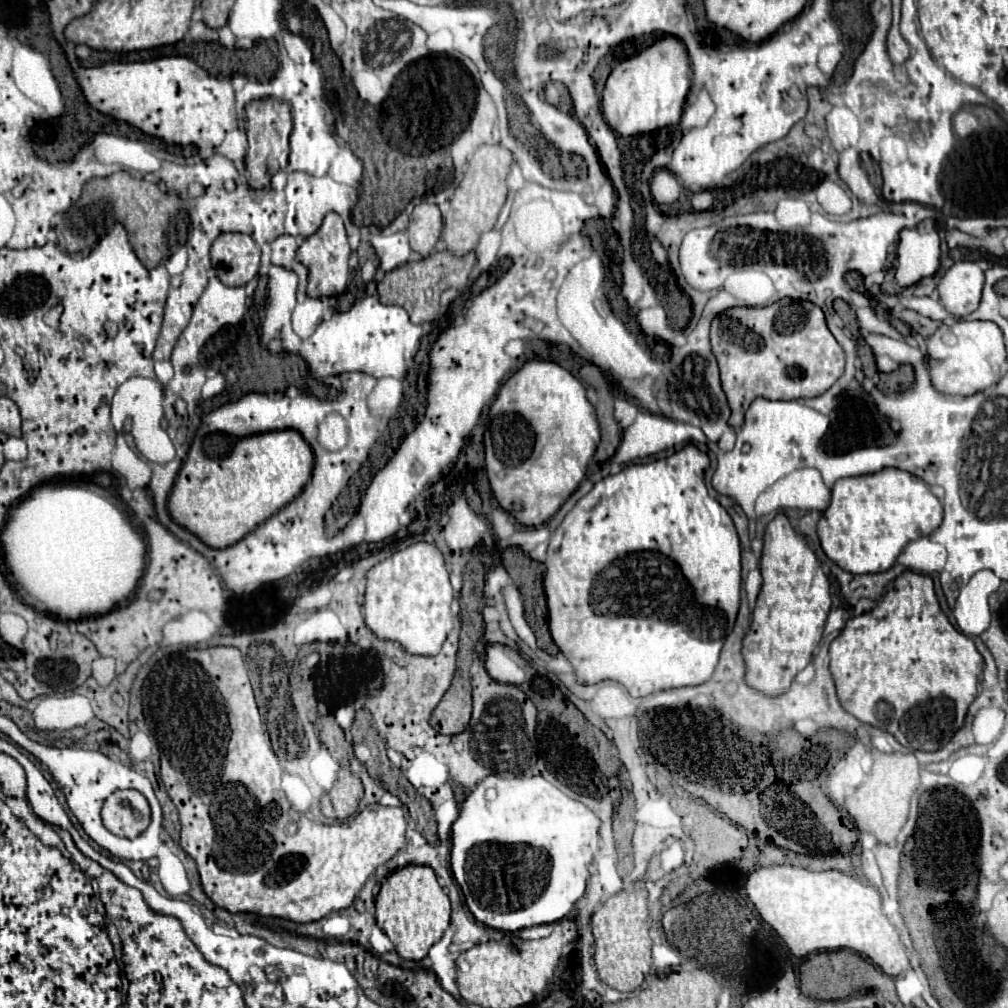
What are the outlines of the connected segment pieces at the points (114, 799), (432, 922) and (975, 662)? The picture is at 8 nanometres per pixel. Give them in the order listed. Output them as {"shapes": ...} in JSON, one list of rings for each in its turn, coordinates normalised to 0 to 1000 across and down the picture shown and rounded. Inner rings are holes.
{"shapes":[[[[113,785],[103,795],[101,814],[113,828],[135,832],[149,818],[149,799],[139,785]]],[[[403,858],[389,866],[373,890],[373,916],[387,930],[399,951],[419,953],[446,918],[446,892],[423,858]]],[[[897,566],[893,572],[889,572],[887,578],[883,578],[879,590],[875,590],[871,596],[869,596],[869,602],[853,612],[845,612],[839,616],[837,624],[833,626],[833,630],[823,638],[823,644],[821,644],[821,650],[823,650],[823,666],[825,666],[825,674],[829,678],[829,689],[831,689],[831,695],[833,699],[843,707],[847,709],[851,715],[855,717],[861,717],[865,721],[871,721],[871,723],[877,723],[881,727],[885,727],[889,731],[889,735],[897,741],[903,741],[903,743],[913,743],[913,745],[929,745],[935,741],[937,737],[937,729],[938,729],[938,737],[946,731],[946,727],[956,719],[956,713],[958,713],[958,705],[962,701],[962,697],[968,693],[970,689],[970,670],[974,668],[976,664],[976,654],[974,650],[970,648],[970,644],[966,642],[964,634],[950,628],[944,618],[940,616],[940,612],[935,608],[933,600],[931,600],[931,594],[929,594],[929,588],[927,588],[927,578],[921,570],[915,570],[915,568],[907,568],[907,566]]]]}

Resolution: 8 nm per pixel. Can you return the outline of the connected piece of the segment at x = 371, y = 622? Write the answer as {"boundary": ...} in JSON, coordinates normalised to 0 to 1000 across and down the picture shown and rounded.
{"boundary":[[[411,539],[373,559],[363,568],[361,616],[377,634],[395,636],[409,650],[433,650],[448,626],[448,580],[438,549],[429,539]]]}

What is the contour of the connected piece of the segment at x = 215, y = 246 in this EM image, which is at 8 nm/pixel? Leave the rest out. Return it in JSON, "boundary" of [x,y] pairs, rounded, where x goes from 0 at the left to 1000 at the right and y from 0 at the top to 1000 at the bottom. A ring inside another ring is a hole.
{"boundary":[[[220,231],[210,241],[208,255],[214,275],[228,285],[244,283],[258,267],[258,245],[242,231]]]}

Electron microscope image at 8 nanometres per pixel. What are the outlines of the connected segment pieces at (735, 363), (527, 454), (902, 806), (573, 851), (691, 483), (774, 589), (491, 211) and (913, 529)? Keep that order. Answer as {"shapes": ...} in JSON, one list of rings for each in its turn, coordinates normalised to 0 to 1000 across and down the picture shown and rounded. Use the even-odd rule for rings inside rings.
{"shapes":[[[[778,295],[762,305],[726,305],[710,313],[704,326],[706,350],[712,356],[716,386],[722,394],[726,412],[722,422],[732,426],[738,420],[738,410],[750,394],[760,396],[798,396],[819,390],[837,370],[837,348],[819,324],[817,311],[804,299]]],[[[550,358],[520,360],[504,378],[496,382],[492,396],[484,406],[484,422],[480,430],[482,469],[492,497],[498,505],[510,509],[518,521],[538,521],[569,489],[593,439],[595,424],[591,408],[581,394],[581,384]],[[510,499],[518,499],[518,505],[510,507]]],[[[867,745],[867,761],[861,769],[861,775],[839,793],[839,805],[847,809],[849,820],[853,824],[865,826],[871,836],[889,838],[889,830],[897,816],[901,814],[903,791],[913,779],[913,757],[907,749],[897,747],[873,747]]],[[[484,769],[462,791],[448,820],[446,858],[450,872],[458,880],[468,908],[496,924],[516,924],[520,920],[556,914],[581,882],[581,856],[587,856],[593,842],[595,813],[579,797],[560,789],[540,771],[496,771]]],[[[681,441],[677,447],[637,461],[623,461],[611,471],[603,471],[593,477],[585,489],[581,489],[560,513],[556,523],[548,529],[544,539],[544,555],[542,555],[542,570],[540,584],[544,594],[546,608],[546,628],[550,638],[556,642],[560,652],[569,660],[573,678],[587,680],[601,674],[617,678],[627,691],[639,691],[649,686],[669,684],[669,682],[685,682],[700,678],[710,660],[712,650],[718,640],[720,630],[726,626],[732,600],[734,600],[734,537],[722,507],[702,491],[696,469],[702,463],[702,451],[690,445],[688,441]]],[[[772,509],[760,523],[754,566],[756,566],[758,578],[756,578],[750,602],[746,606],[746,618],[736,634],[736,652],[738,652],[738,660],[740,660],[738,676],[742,682],[746,682],[748,686],[752,686],[756,689],[772,691],[778,686],[782,686],[790,668],[794,668],[804,658],[806,648],[815,634],[817,618],[819,618],[819,612],[825,602],[823,578],[819,574],[810,551],[800,541],[798,533],[786,525],[786,521],[778,509]]],[[[478,144],[470,152],[464,164],[464,170],[446,199],[446,209],[440,215],[438,237],[444,249],[448,249],[454,255],[462,253],[464,249],[472,247],[474,237],[480,229],[490,227],[496,205],[500,203],[504,193],[502,176],[506,172],[506,164],[508,164],[508,152],[496,144]]],[[[879,463],[865,471],[837,473],[825,483],[825,497],[812,517],[812,533],[817,549],[837,566],[847,568],[875,568],[881,566],[893,547],[907,535],[923,531],[935,519],[935,499],[925,491],[923,483],[901,467]]]]}

